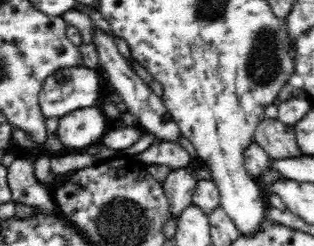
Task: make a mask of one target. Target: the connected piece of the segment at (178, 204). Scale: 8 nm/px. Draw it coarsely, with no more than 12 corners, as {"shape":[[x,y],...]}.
{"shape":[[203,165],[171,169],[162,184],[170,216],[177,219],[192,204],[196,185],[191,170]]}

